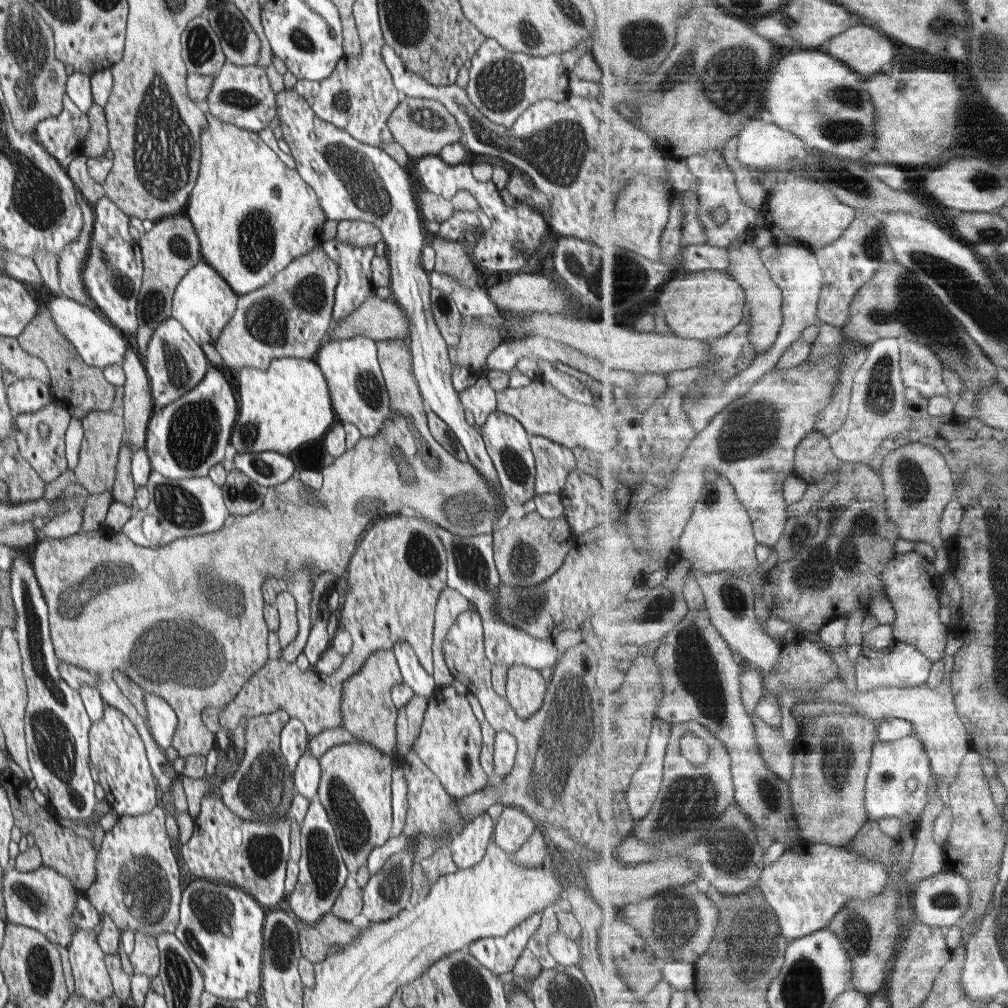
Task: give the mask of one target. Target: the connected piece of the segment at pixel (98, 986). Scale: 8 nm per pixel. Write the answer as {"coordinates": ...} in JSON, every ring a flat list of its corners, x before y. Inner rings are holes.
{"coordinates":[[100,924,96,928,79,929,67,949,75,980,75,992,95,1002,102,1002,114,994,113,982,105,961,106,955,97,941,100,929]]}

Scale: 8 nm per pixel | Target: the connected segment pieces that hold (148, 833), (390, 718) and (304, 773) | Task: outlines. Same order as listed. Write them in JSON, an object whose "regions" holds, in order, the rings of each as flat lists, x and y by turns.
{"regions":[[[159,803,148,814,140,816,120,815,114,827,104,832,104,839,98,852,94,842,90,840,90,830,86,825,72,827,72,832,78,838,86,838,94,848,94,883,86,890,86,899,99,912,101,922,104,917,110,917,118,930,131,929,133,932,145,932,150,936,160,933,174,933,179,923,182,886,180,886,180,866,170,845,170,838,166,832,163,803]],[[392,649,377,650,368,657,354,676,351,676,343,686,343,727,359,740,365,740,377,746,392,761,397,760,397,718,399,708,392,702,391,688,403,682]],[[306,751,299,759,293,772,296,792,303,794,309,801,318,796,321,779,319,758]]]}

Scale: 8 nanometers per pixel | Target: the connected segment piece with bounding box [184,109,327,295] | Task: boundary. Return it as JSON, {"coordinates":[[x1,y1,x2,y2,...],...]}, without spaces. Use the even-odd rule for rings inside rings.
{"coordinates":[[205,109,207,127,202,130,201,142,201,159,199,164,199,173,196,184,191,190,184,213,194,225,196,234,200,241,200,250,202,260,206,261,224,280,232,287,232,290,238,294,248,294,253,290,258,290,268,284,281,270,284,270,295,258,304,256,313,248,322,243,321,235,323,234,324,222,327,218,318,202,315,190,300,176,300,173,293,167,287,165,264,141,260,140,258,133,254,133,239,126,224,122,216,115]]}

